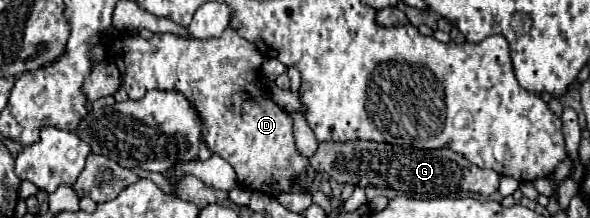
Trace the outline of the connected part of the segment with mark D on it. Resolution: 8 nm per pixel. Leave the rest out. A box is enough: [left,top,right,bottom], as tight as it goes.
[108,27,316,197]

